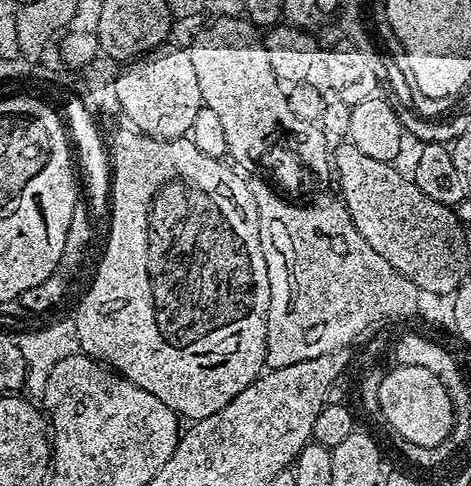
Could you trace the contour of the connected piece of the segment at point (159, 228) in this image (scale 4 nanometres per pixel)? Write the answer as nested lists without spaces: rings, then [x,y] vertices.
[[[136,131],[128,132],[119,134],[117,142],[111,145],[112,212],[109,214],[107,226],[109,242],[105,245],[105,254],[101,257],[101,266],[98,267],[97,274],[93,277],[93,286],[86,291],[85,298],[77,305],[75,320],[78,325],[79,343],[81,344],[80,352],[87,357],[92,357],[94,361],[101,362],[102,365],[112,369],[113,372],[120,373],[122,377],[125,377],[131,383],[143,387],[143,391],[151,391],[151,395],[155,395],[155,399],[159,399],[159,403],[167,403],[167,407],[171,407],[171,411],[177,414],[178,418],[185,420],[186,417],[189,423],[196,423],[215,416],[219,411],[223,411],[223,407],[227,407],[227,403],[231,403],[231,399],[235,399],[235,395],[239,395],[239,391],[243,391],[252,381],[257,380],[266,368],[265,352],[267,351],[267,319],[269,318],[269,304],[271,303],[271,283],[267,279],[267,259],[263,259],[263,243],[259,235],[259,211],[255,207],[255,199],[249,190],[248,180],[232,164],[226,163],[222,158],[203,155],[203,151],[199,151],[199,147],[195,147],[195,143],[188,136],[176,137],[171,141],[160,141]]]

